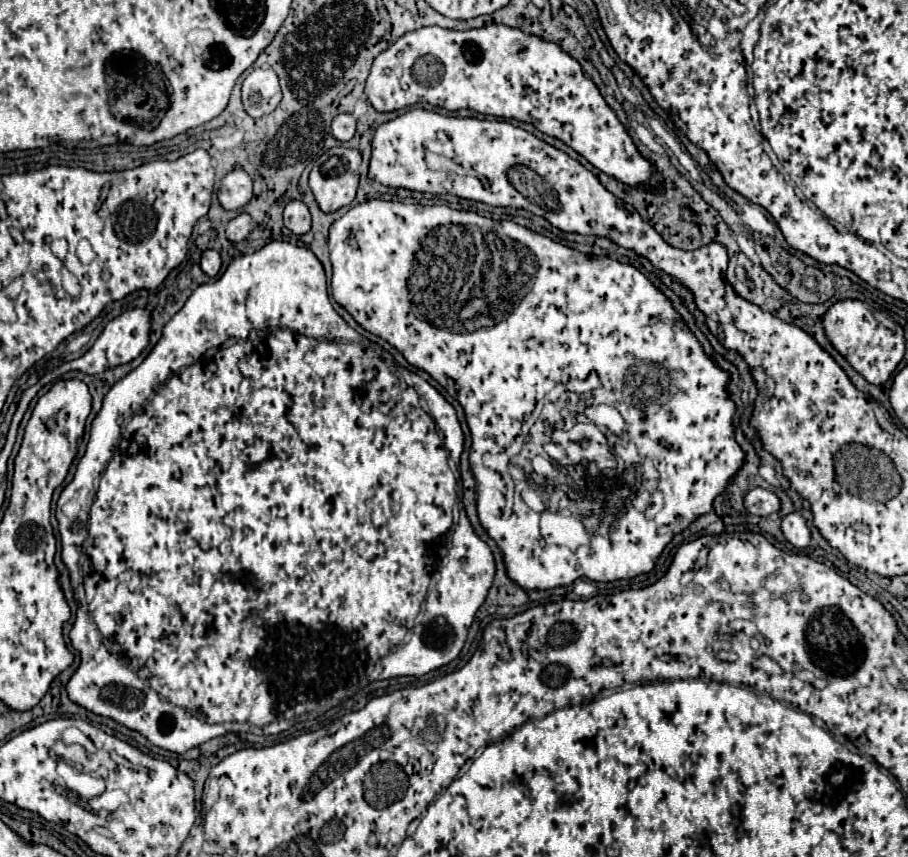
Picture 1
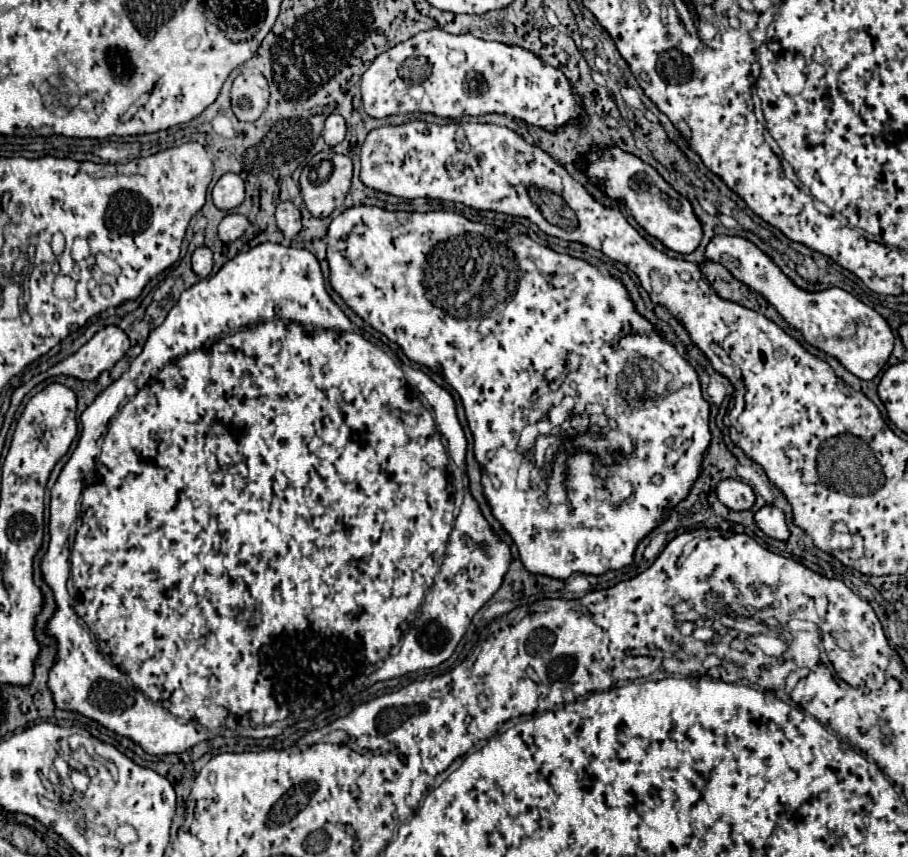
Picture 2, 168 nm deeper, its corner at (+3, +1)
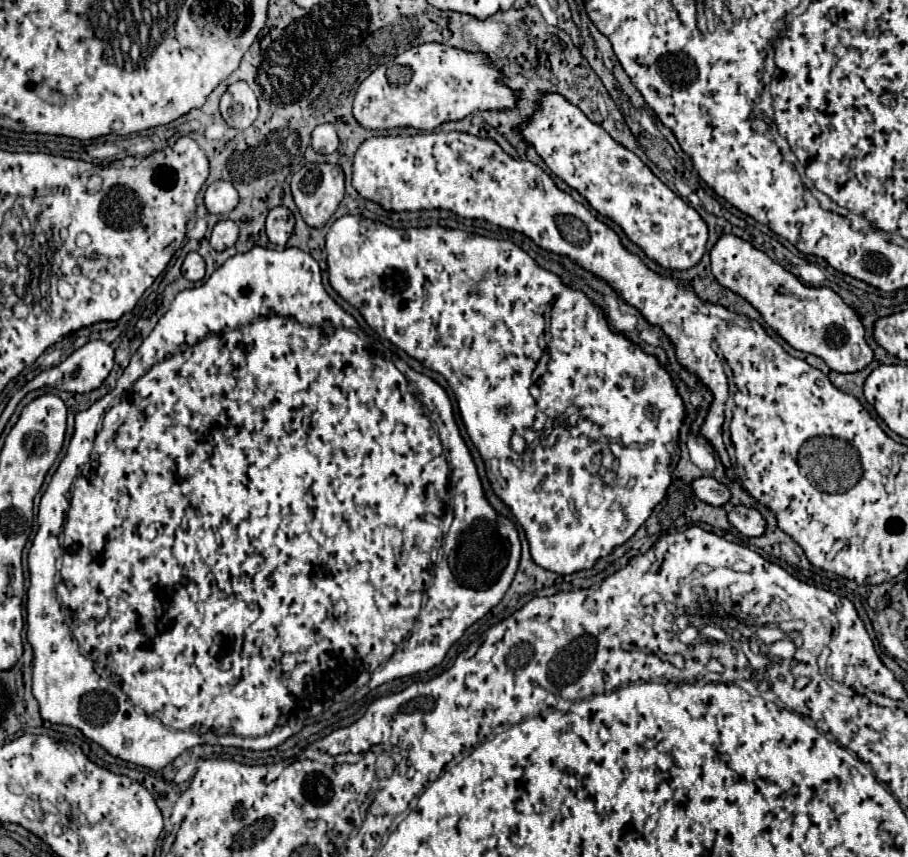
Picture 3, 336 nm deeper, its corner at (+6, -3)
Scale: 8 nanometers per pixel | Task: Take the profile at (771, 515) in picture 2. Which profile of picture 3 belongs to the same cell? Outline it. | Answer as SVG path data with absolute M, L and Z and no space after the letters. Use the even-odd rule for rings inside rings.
M737 505L731 511L727 511L727 519L739 533L743 533L747 537L759 537L765 533L765 521L763 521L761 513L753 507Z

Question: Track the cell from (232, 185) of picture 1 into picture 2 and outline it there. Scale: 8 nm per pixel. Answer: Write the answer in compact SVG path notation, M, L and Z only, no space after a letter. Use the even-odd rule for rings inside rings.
M226 173L212 189L214 205L222 211L236 209L244 201L244 181L236 173Z

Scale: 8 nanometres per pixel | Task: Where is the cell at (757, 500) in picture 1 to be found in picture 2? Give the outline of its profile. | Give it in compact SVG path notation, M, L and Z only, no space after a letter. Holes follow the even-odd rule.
M724 479L718 485L718 499L734 511L748 511L756 503L756 493L750 485L736 481L736 479Z

